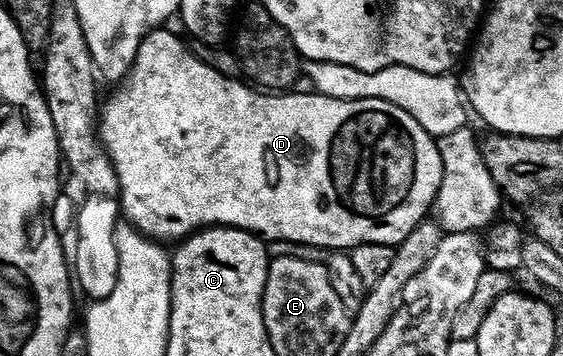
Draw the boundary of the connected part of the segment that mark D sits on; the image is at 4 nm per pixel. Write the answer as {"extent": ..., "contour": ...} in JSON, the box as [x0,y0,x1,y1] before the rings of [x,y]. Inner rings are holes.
{"extent":[97,26,443,250],"contour":[[[160,26],[140,40],[131,69],[116,87],[120,88],[107,101],[102,101],[97,112],[98,140],[111,160],[119,200],[123,203],[124,214],[127,215],[124,216],[126,223],[132,224],[142,236],[148,236],[156,242],[182,242],[192,232],[222,226],[253,232],[267,242],[288,240],[291,244],[303,244],[302,246],[307,248],[350,250],[362,244],[398,246],[418,224],[424,223],[426,216],[423,215],[426,212],[428,215],[435,203],[435,194],[441,184],[443,163],[436,137],[419,127],[417,119],[411,114],[392,102],[382,101],[381,98],[342,100],[314,90],[283,90],[278,94],[271,90],[260,90],[235,76],[221,74],[213,70],[213,66],[199,61],[192,49],[187,44],[183,45],[169,29],[170,27]]]}

